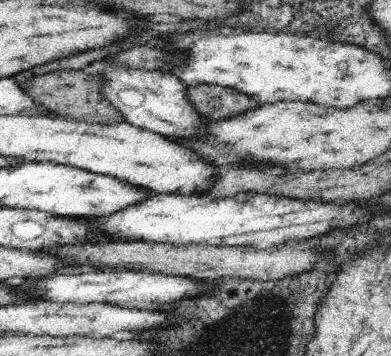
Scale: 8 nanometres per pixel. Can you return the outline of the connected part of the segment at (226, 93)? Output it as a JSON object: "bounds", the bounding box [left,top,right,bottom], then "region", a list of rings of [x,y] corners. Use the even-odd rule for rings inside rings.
{"bounds":[186,84,260,122],"region":[[[201,84],[187,88],[186,92],[192,106],[210,122],[228,120],[248,110],[260,108],[258,102],[254,102],[249,96],[232,88],[214,84]]]}

